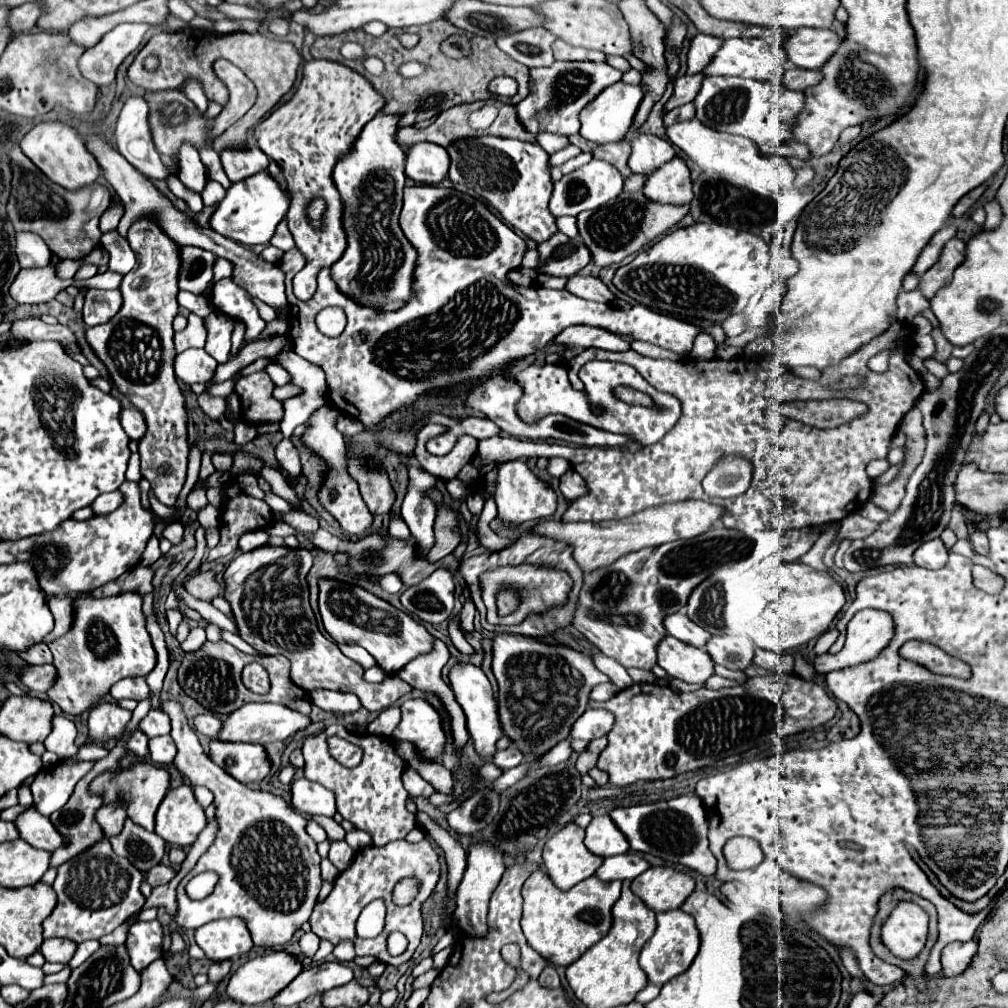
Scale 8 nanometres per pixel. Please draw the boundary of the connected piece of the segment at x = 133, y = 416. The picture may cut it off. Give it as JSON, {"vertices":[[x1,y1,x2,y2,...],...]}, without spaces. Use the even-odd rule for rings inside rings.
{"vertices":[[131,407,131,409,123,409,121,413,121,425,125,429,125,433,133,439,133,441,141,441,141,437,145,435,147,423,145,417,139,413,139,409]]}

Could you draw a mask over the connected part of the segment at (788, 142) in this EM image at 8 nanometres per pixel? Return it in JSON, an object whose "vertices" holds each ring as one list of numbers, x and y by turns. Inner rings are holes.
{"vertices":[[705,77,703,85,695,97,697,119,723,133,749,137,759,145,765,155,783,155,783,157,799,157,809,159,805,145,793,141,791,123,793,117,801,111,803,93,785,89,781,83,741,79,741,77]]}

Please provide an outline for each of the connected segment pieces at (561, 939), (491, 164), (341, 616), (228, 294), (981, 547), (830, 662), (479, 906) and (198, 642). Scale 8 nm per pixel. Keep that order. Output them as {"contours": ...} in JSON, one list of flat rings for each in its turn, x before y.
{"contours":[[[537,869,523,885,523,919,521,927,533,949,553,965,569,967,591,945,607,935,611,927,611,907,621,895,621,881,599,881,595,875,577,883,569,891,561,891,551,877]],[[487,135,457,141,453,147,447,147,447,153,451,159,449,179,479,193,507,225,535,241,547,241,557,233,555,217,547,209,553,191,547,165,549,155,537,143]],[[323,579,319,587,319,611,325,631,337,643,355,643,367,649,387,675,397,675,409,661,433,649,433,637,423,627,423,623,415,621,405,611,395,609,387,601,371,595,363,587,331,579]],[[221,279,213,285,211,303,219,313,247,323,249,341,257,337,257,333,261,333,261,329,265,327,265,321,259,317,259,311,253,305,249,293,245,293,245,289,241,289,239,285,235,285,233,279]],[[973,531,969,539,971,539,971,543,973,543,975,553,979,553,979,555,989,555,989,539,987,539,985,531]],[[863,609,849,621,847,641,841,653,817,655,813,667,817,673,825,675,841,667,865,663,886,647,894,633,891,615,879,609]],[[481,843,481,845,473,845,473,849,469,849,467,869,465,869,463,881,461,881,459,889,457,889,457,909,453,913,455,925,465,935,469,935,473,939,479,939,479,937,485,937,489,933,489,925,487,925,489,899,491,899,493,891,497,889,503,871,505,871,503,857,501,857,501,853,497,853,497,849,493,849,493,845]],[[193,627,193,629,189,631,189,637,181,643,181,649,183,649,183,651,195,651,195,649,199,649,203,643,205,643,205,629,203,629,203,627]]]}

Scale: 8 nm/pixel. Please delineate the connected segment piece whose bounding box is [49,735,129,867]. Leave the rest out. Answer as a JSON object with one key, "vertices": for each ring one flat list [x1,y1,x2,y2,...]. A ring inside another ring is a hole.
{"vertices":[[129,735,121,737,119,743,117,743,117,747,111,749,107,757,95,761,93,769,91,769,91,771,89,771,89,773,87,773,87,775,75,785,75,791,73,791,73,795,69,797,69,801,63,805,63,809,59,809,59,811,55,811,55,813,49,815,51,823,55,825,55,829,63,835,63,845,51,853,51,867,59,867,63,861,69,861,69,857,75,857,75,855,81,853,87,845,93,845,93,841,97,841,97,839,103,837,101,827,93,821,95,811,101,807,101,799,95,797,95,795,89,795,89,781,91,781,93,777,97,777,97,773,103,773,103,771,107,771,107,769,117,769,117,767,119,767,119,759,121,759,123,753,125,753,123,743,125,743,127,737,129,737]]}

